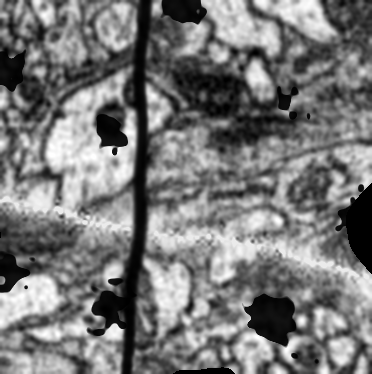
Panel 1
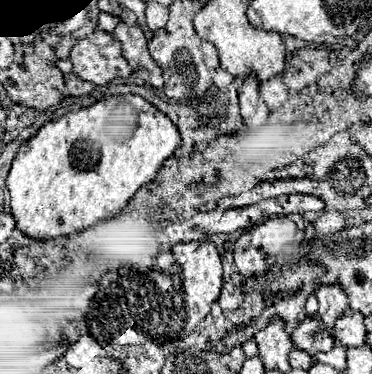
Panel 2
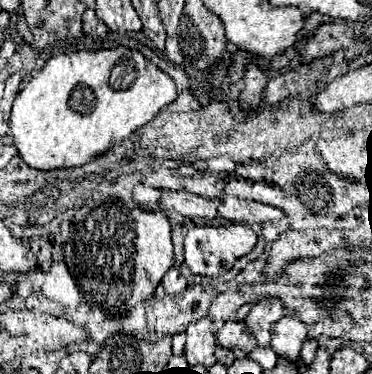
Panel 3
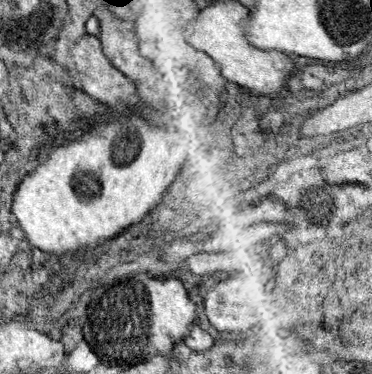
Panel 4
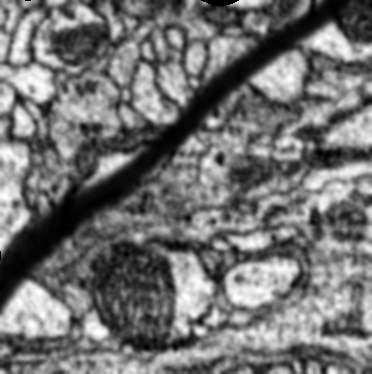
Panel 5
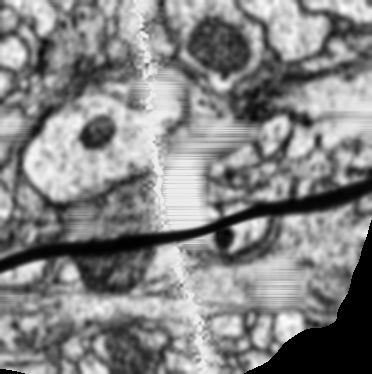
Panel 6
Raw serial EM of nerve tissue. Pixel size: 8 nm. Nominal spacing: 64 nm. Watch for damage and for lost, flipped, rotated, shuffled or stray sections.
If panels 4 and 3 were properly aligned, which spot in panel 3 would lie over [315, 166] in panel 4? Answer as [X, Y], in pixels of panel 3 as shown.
[311, 153]

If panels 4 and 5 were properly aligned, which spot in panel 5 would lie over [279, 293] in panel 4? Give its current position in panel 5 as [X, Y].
[311, 292]

